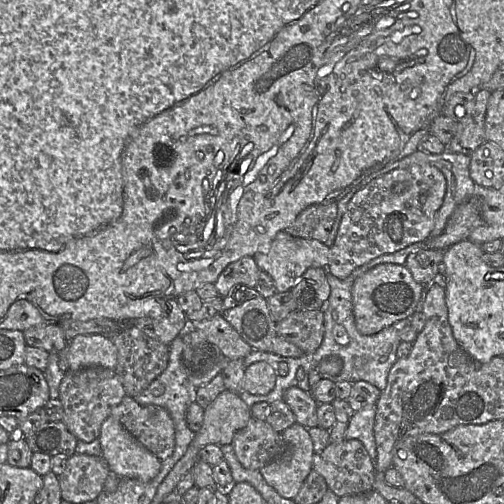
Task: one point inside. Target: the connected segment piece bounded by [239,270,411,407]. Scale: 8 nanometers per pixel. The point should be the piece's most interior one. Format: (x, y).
(369, 358)

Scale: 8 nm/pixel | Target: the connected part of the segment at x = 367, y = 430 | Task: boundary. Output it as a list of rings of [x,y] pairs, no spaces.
[[[375,404],[366,406],[351,416],[345,431],[345,439],[359,440],[364,445],[373,463],[377,457],[374,437],[375,416]]]

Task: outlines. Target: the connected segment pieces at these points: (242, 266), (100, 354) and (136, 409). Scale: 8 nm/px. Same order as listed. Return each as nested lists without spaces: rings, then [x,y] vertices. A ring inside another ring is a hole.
[[[253,256],[229,264],[214,283],[218,295],[226,297],[236,286],[255,288],[260,271]]]
[[[100,334],[78,335],[68,343],[68,370],[91,366],[115,370],[117,348],[111,338]]]
[[[125,395],[111,414],[146,449],[163,461],[175,448],[175,427],[167,410],[156,405],[140,405]]]

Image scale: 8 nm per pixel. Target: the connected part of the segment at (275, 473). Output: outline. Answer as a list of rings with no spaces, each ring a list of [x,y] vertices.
[[[294,423],[281,434],[286,444],[284,453],[262,467],[259,472],[265,481],[272,486],[280,496],[286,499],[293,499],[298,494],[305,479],[313,469],[313,456],[315,452],[308,428]]]

